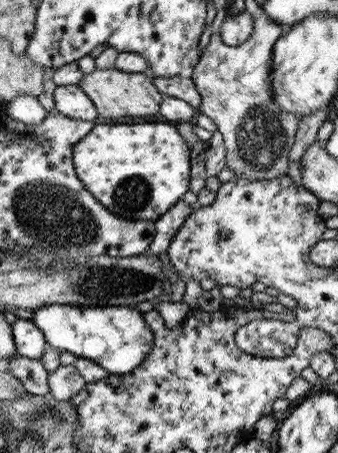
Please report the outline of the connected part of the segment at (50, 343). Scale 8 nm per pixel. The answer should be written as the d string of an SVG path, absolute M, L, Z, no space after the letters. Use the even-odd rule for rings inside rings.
M50 303L32 309L32 322L44 336L47 347L68 351L76 358L88 359L107 374L130 373L150 351L154 333L133 306L82 307Z

